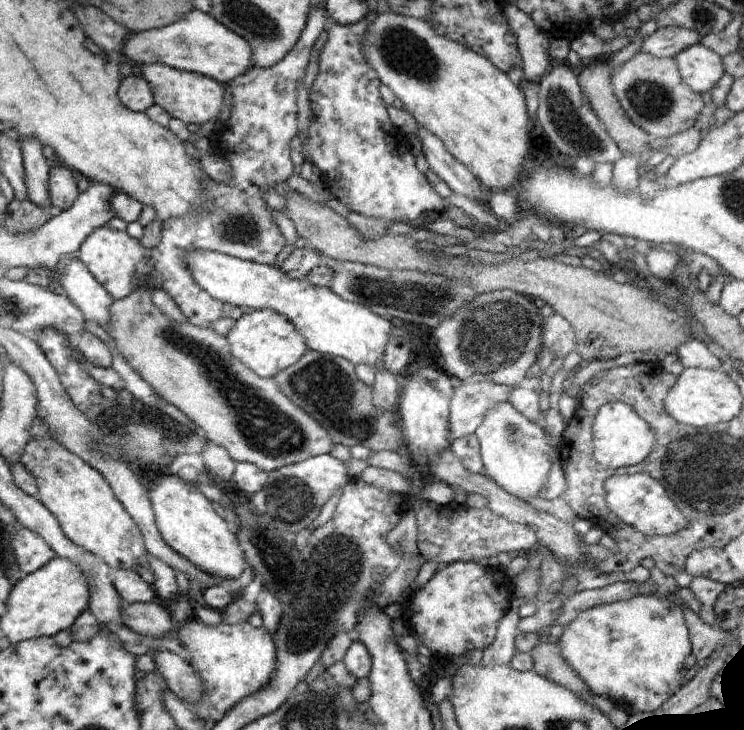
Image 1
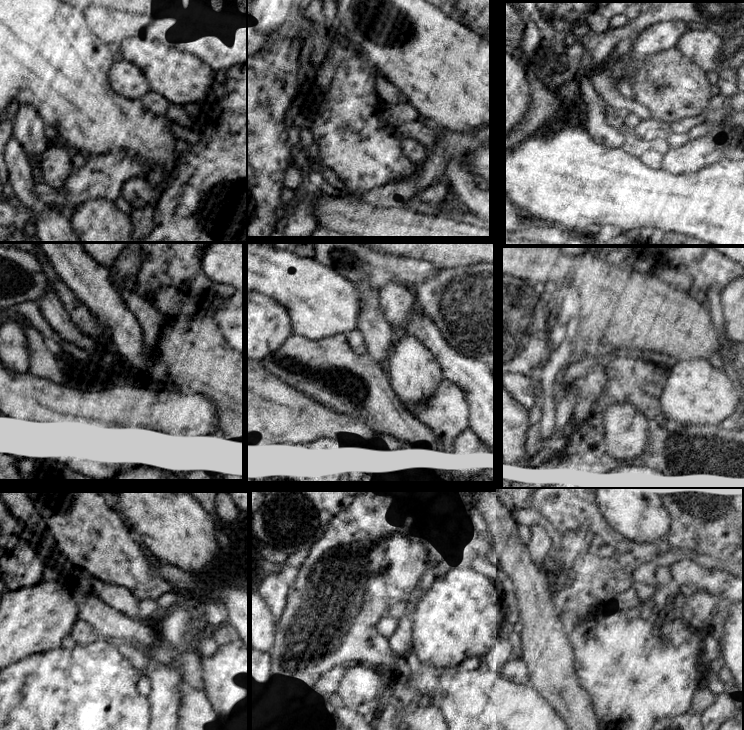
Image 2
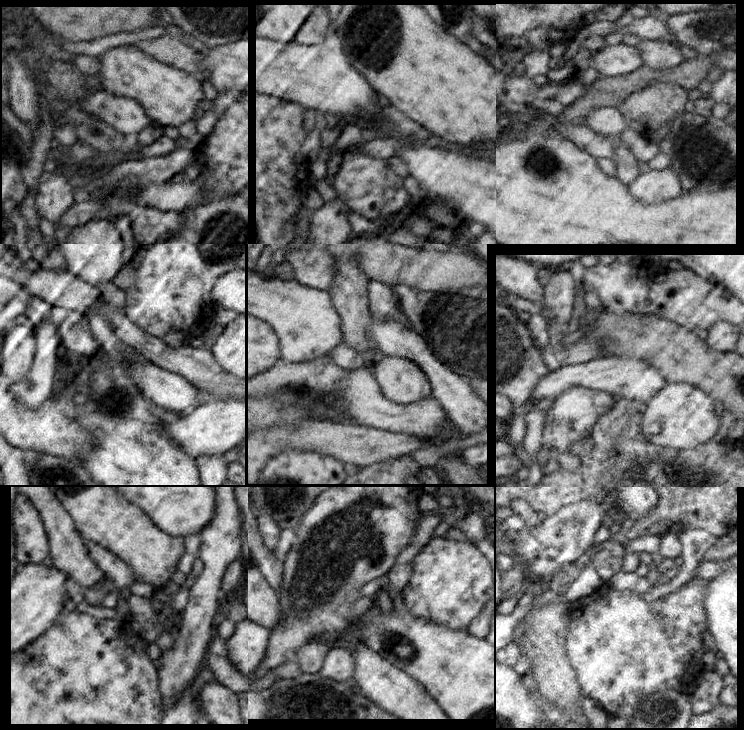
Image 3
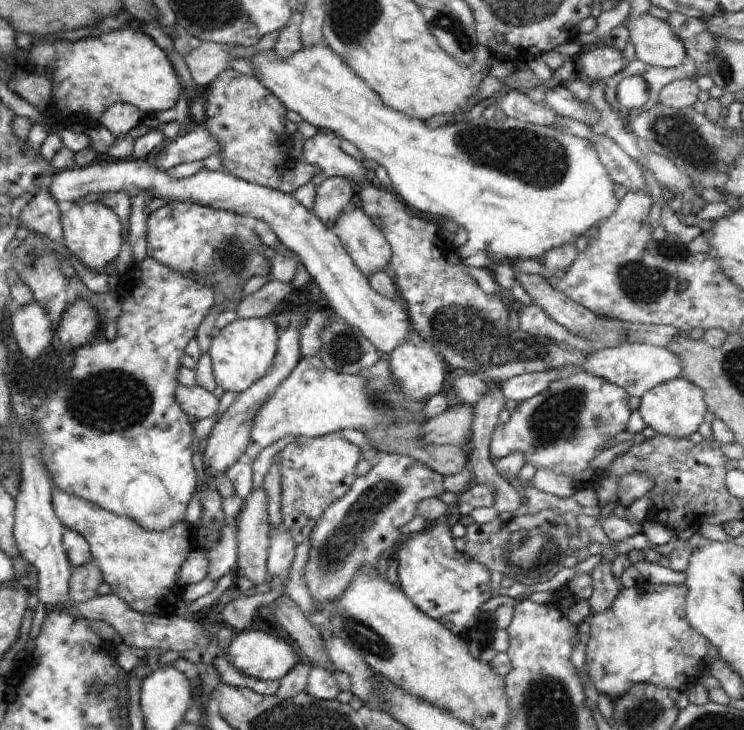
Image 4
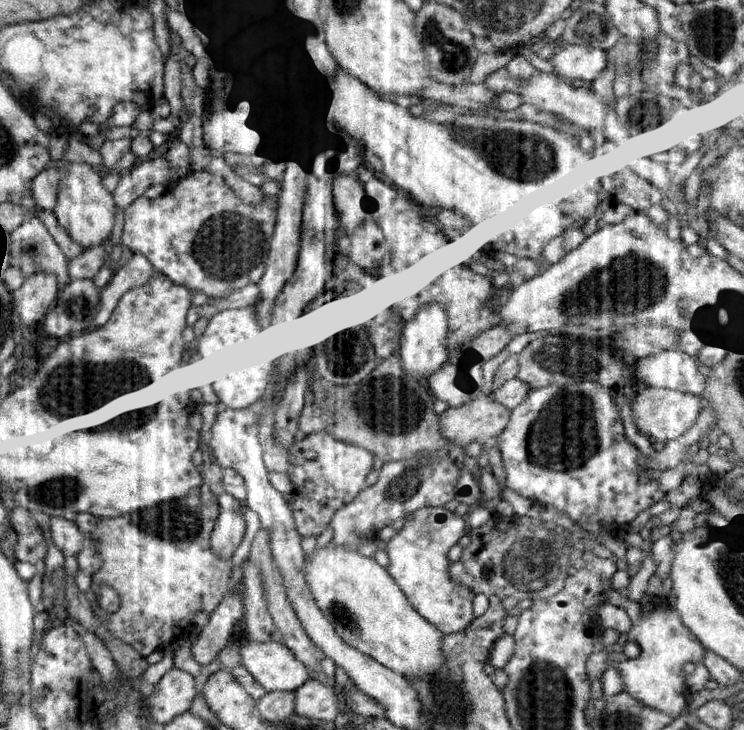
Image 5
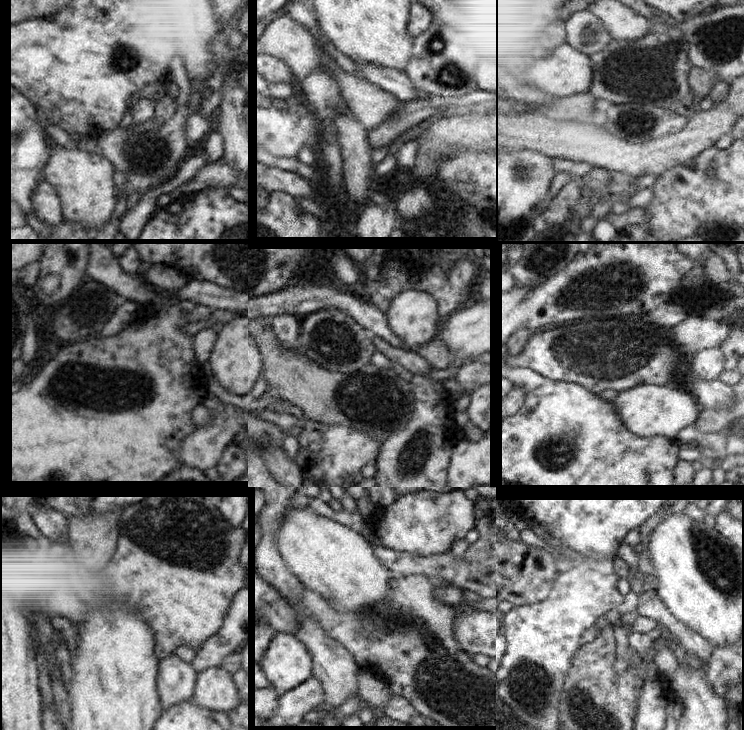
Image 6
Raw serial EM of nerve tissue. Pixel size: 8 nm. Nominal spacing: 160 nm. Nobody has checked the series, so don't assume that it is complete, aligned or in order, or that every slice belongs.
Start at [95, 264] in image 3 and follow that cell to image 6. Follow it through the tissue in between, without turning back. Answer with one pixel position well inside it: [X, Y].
[83, 179]

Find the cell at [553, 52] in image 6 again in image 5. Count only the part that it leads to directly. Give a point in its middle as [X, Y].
[576, 62]

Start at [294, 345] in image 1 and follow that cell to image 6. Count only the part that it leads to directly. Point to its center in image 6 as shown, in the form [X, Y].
[246, 354]

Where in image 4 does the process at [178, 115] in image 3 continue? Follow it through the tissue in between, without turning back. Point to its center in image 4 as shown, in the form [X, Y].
[122, 67]

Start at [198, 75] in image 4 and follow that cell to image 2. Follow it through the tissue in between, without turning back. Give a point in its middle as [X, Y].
[110, 27]

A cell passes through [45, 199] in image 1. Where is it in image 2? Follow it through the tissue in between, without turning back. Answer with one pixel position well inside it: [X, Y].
[30, 127]

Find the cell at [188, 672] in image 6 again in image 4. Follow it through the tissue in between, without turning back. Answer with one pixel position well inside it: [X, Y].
[165, 695]

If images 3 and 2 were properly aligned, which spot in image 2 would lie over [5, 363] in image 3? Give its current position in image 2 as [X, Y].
[3, 338]

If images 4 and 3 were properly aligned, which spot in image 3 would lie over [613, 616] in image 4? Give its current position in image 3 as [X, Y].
[606, 613]

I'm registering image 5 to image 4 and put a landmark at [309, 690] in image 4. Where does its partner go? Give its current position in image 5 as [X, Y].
[311, 696]

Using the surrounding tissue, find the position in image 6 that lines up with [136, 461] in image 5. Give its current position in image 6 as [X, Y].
[144, 449]

